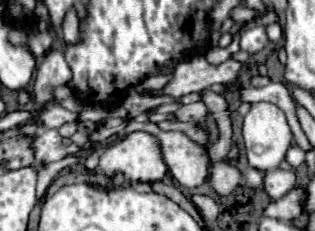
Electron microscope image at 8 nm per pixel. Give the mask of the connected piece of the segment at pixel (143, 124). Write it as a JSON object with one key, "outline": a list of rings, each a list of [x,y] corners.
{"outline":[[[152,110],[150,112],[147,112],[145,114],[142,114],[138,117],[136,117],[134,120],[131,120],[127,125],[127,134],[134,132],[134,131],[145,131],[152,135],[156,134],[158,130],[161,130],[156,123],[152,123],[148,120],[148,113],[154,112],[155,110]]]}

